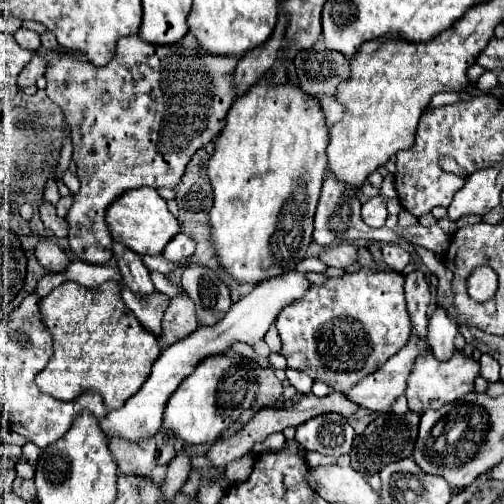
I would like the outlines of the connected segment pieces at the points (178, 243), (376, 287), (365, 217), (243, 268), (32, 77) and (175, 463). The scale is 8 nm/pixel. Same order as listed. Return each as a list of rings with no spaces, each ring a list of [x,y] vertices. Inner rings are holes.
[[[180,233],[180,235],[176,235],[176,239],[172,239],[172,243],[168,243],[168,247],[164,249],[162,255],[164,255],[164,259],[168,259],[172,263],[180,263],[180,261],[184,261],[192,255],[194,245],[196,243],[194,243],[192,237]]]
[[[368,271],[348,273],[342,279],[330,279],[326,285],[312,285],[312,291],[304,299],[284,307],[276,319],[276,329],[282,339],[282,355],[290,369],[310,375],[314,381],[322,381],[334,391],[348,391],[364,375],[382,367],[388,357],[396,355],[412,333],[410,315],[404,303],[404,275],[396,271]]]
[[[376,195],[362,205],[362,221],[366,225],[382,227],[386,223],[386,217],[388,217],[388,211],[386,211],[386,203],[382,195]]]
[[[262,77],[256,87],[238,97],[230,107],[226,127],[216,141],[214,155],[206,169],[214,193],[214,205],[208,213],[210,241],[220,267],[238,283],[260,283],[272,275],[294,271],[306,257],[312,241],[312,219],[328,165],[328,127],[314,97],[304,95],[304,91],[292,83],[272,87],[272,83],[264,83],[264,79],[268,77]]]
[[[40,51],[34,53],[34,57],[30,59],[30,63],[22,69],[22,73],[18,75],[18,87],[24,89],[28,85],[36,85],[36,79],[42,77],[46,71],[46,61],[44,61],[44,55]]]
[[[174,457],[168,463],[168,471],[166,471],[166,479],[162,481],[162,499],[172,499],[182,485],[186,483],[190,473],[190,459],[188,457]]]

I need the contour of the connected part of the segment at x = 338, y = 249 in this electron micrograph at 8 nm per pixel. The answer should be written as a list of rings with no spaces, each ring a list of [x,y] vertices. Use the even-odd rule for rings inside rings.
[[[338,243],[338,245],[332,245],[328,249],[324,249],[320,253],[320,259],[328,265],[328,267],[350,267],[358,261],[358,247],[356,245],[350,245],[350,243]]]

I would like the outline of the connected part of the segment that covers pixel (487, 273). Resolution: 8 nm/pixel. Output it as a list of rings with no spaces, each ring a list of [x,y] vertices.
[[[476,267],[470,277],[466,279],[466,287],[468,287],[468,295],[478,301],[478,303],[486,303],[494,297],[496,287],[498,287],[498,277],[494,273],[492,267]]]

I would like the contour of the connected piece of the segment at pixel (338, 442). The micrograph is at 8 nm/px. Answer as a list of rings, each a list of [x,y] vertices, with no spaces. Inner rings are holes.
[[[322,413],[304,425],[296,427],[296,441],[308,449],[322,455],[340,457],[352,449],[354,429],[346,417],[338,413]]]

